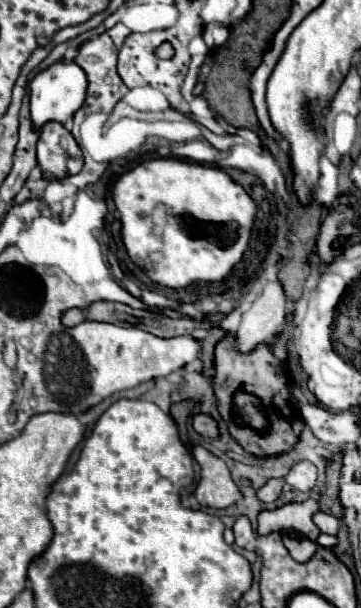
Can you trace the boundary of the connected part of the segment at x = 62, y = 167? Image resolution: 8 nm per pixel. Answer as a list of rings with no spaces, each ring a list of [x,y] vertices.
[[[50,121],[40,129],[38,163],[44,169],[44,177],[62,179],[76,175],[84,167],[84,155],[74,135],[62,123]]]

